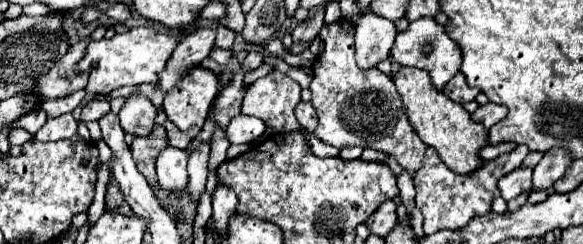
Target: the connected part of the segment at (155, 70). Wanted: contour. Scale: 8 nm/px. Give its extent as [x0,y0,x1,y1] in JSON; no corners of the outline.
[76,27,178,95]

